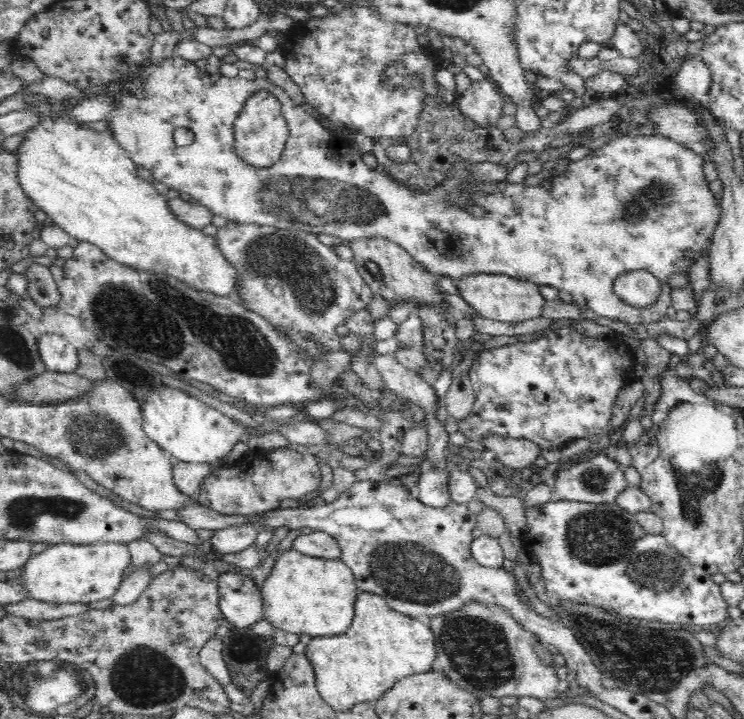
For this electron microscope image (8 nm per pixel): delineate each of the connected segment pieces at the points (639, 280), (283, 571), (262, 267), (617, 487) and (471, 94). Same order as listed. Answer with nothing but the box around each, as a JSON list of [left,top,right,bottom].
[[614,271,662,308],[259,549,360,637],[215,221,373,351],[552,455,628,504],[459,80,507,127]]

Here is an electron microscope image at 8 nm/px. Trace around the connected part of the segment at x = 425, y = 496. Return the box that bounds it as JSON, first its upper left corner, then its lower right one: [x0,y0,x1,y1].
[417,468,452,508]

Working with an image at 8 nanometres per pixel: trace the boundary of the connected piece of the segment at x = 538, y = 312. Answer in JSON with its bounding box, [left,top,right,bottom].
[456,274,548,325]

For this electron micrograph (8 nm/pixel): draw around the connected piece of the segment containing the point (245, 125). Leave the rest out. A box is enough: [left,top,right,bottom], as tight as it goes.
[234,90,289,168]

